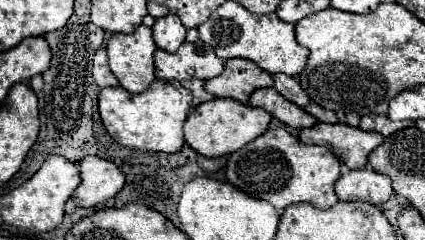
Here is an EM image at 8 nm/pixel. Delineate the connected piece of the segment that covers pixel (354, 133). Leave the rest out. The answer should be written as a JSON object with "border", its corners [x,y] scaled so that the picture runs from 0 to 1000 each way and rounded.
{"border":[[[741,513],[727,538],[708,538],[704,579],[713,596],[774,604],[793,638],[798,671],[821,704],[859,696],[868,638],[901,596],[896,554],[868,554],[812,513]]]}

